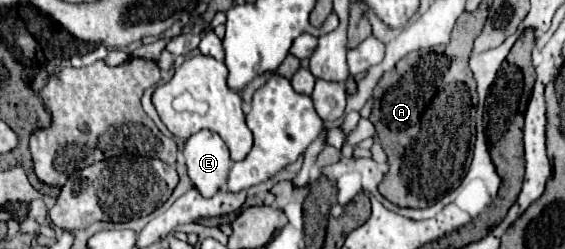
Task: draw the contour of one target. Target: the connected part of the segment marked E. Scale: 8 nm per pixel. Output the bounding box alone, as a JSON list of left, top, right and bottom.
[183,129,233,197]

